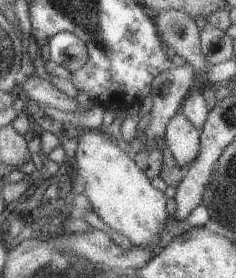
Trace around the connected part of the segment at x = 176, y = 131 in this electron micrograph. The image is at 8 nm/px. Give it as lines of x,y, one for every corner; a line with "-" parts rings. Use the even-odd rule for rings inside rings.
180,112
168,119
163,139
175,158
175,164
179,167
186,169
186,164
196,158
200,131
194,128

